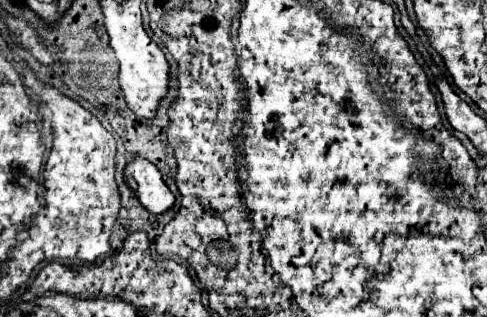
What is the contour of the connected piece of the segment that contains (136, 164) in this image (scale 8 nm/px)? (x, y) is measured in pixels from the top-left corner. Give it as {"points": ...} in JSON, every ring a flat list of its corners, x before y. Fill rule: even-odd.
{"points":[[134,157,124,171,126,185,134,191,136,199,152,215,164,215,174,205,174,195,162,181,160,171,146,159]]}

